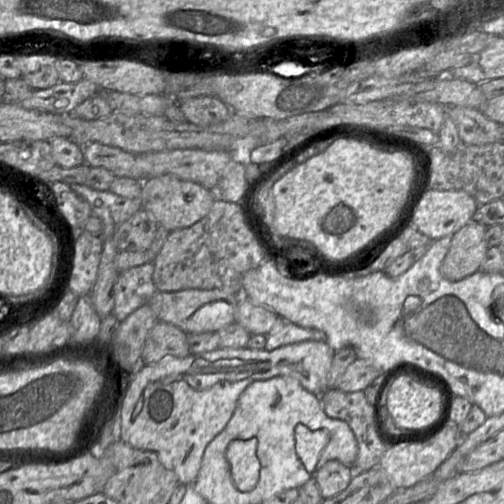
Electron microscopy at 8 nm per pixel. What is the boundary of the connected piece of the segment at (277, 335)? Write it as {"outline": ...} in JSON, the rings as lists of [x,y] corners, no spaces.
{"outline":[[[280,319],[278,325],[267,334],[264,349],[272,351],[281,346],[307,340],[326,341],[326,335],[320,330],[303,328],[294,323]]]}

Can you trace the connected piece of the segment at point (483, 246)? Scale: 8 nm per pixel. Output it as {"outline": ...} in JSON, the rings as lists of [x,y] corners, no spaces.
{"outline":[[[472,220],[453,234],[450,247],[441,264],[441,274],[446,279],[459,281],[480,270],[489,248],[485,241],[486,229],[482,223]]]}

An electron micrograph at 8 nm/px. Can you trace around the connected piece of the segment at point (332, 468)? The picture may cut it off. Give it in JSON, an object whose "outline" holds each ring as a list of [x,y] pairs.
{"outline":[[[338,460],[327,461],[314,475],[322,499],[336,496],[347,488],[354,476],[353,467]]]}

